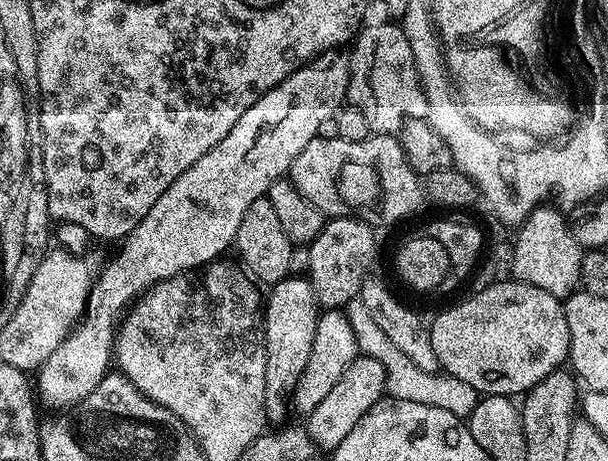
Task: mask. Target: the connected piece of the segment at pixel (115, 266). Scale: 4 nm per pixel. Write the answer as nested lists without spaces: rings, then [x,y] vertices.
[[[326,52],[318,54],[311,62],[305,63],[291,76],[287,76],[271,92],[267,92],[235,123],[235,128],[215,144],[183,176],[179,176],[151,204],[151,212],[139,220],[136,228],[120,243],[121,251],[106,264],[100,267],[99,273],[93,279],[93,287],[85,305],[85,315],[74,326],[73,331],[65,337],[63,344],[47,356],[35,374],[35,394],[42,407],[50,406],[50,411],[61,412],[71,406],[76,406],[105,379],[110,373],[113,357],[113,343],[117,336],[117,328],[125,317],[130,305],[137,301],[145,291],[155,284],[166,282],[168,278],[184,275],[185,270],[204,268],[220,259],[225,249],[232,247],[237,240],[239,224],[243,224],[243,216],[255,200],[266,197],[271,184],[282,181],[288,175],[291,164],[307,144],[317,137],[320,126],[335,117],[341,109],[349,93],[349,60],[341,52]]]

